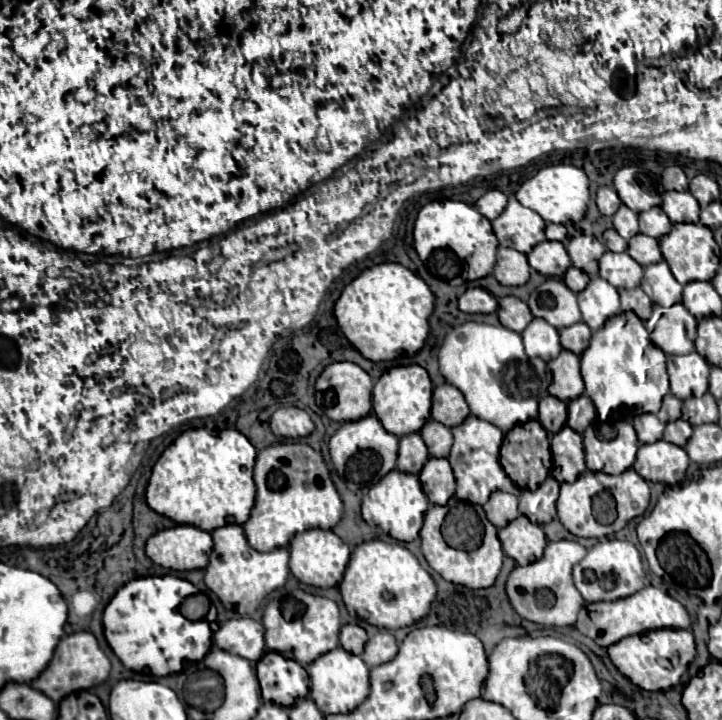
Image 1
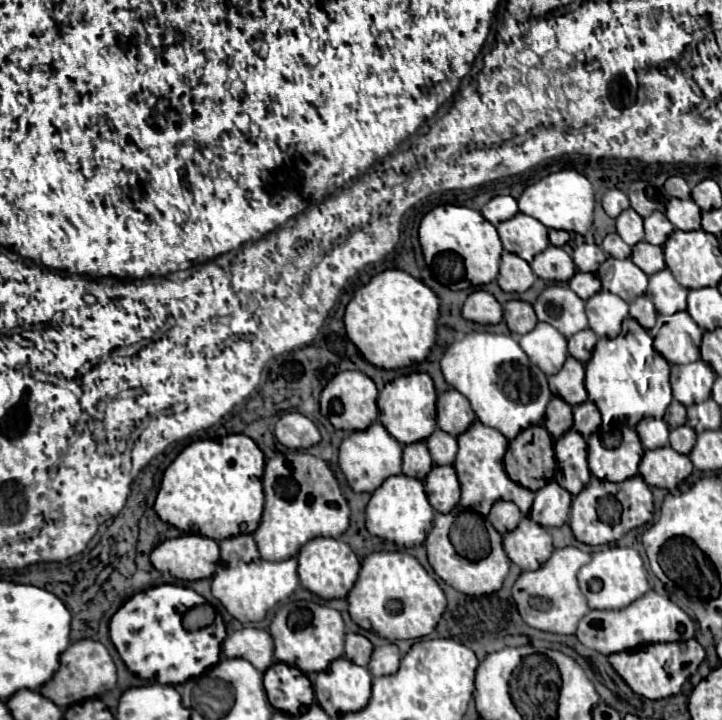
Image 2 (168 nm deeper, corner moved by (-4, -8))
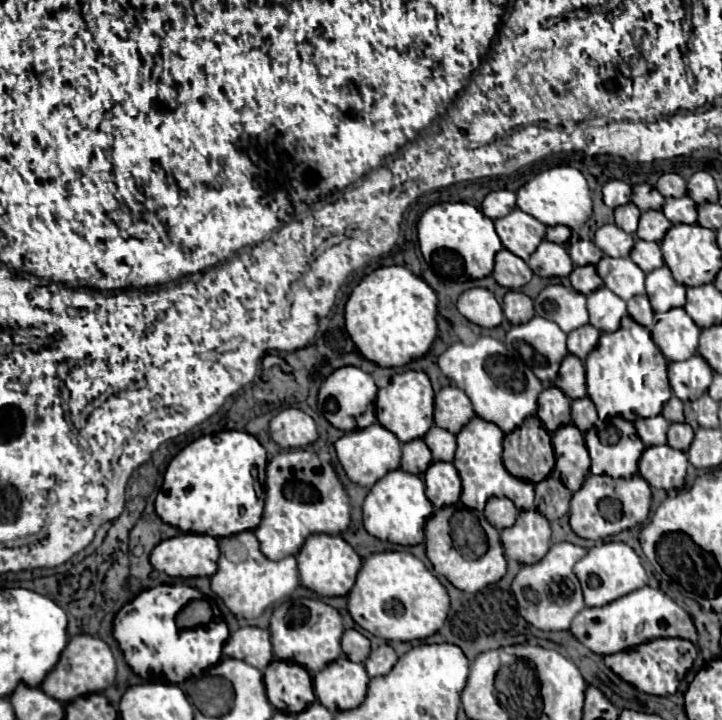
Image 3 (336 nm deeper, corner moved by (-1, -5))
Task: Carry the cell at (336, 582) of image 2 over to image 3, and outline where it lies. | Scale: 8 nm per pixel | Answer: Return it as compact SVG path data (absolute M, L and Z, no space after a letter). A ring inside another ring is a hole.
M311 535L307 537L303 549L297 555L301 583L323 597L345 597L355 585L361 557L353 551L353 547L339 535Z

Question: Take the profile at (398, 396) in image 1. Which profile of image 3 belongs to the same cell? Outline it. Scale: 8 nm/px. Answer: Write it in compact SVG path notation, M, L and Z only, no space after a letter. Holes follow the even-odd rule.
M403 371L391 377L391 383L377 393L377 419L383 427L391 429L399 441L407 443L419 439L433 425L433 387L423 371Z

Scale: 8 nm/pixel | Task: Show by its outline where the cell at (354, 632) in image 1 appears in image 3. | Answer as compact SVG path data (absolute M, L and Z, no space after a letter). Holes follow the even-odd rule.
M347 629L343 633L341 645L343 645L343 653L355 663L363 663L369 657L369 651L371 651L369 639L355 629Z

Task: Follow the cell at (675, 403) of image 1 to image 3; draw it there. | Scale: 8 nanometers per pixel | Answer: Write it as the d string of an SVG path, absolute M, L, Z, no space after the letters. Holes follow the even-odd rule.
M671 397L669 401L667 401L667 405L663 407L663 411L661 411L661 415L669 421L669 423L673 423L673 421L685 421L685 417L683 417L683 403L677 399L677 397Z

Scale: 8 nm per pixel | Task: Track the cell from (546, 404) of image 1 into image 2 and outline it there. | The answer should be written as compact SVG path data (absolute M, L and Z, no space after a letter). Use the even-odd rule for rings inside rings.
M552 398L546 408L544 426L552 438L562 436L572 428L572 408L562 398Z

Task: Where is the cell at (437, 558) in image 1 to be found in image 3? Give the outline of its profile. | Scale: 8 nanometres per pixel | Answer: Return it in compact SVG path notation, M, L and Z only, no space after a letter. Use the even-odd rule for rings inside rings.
M443 507L443 509L437 509L429 521L427 521L427 529L425 529L425 547L427 547L427 557L429 561L433 563L433 569L447 577L457 589L465 591L465 593L477 593L479 589L491 585L491 583L497 583L503 575L505 575L505 569L507 569L507 559L505 559L505 553L503 553L503 545L499 541L499 533L495 531L495 527L491 527L487 523L487 549L481 557L477 559L463 559L459 555L459 551L453 547L453 541L451 541L451 535L449 535L449 517L453 515L453 507Z

